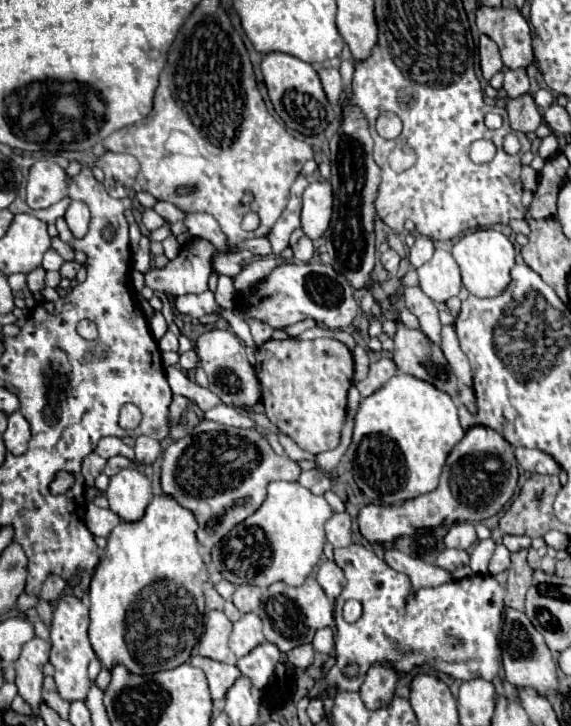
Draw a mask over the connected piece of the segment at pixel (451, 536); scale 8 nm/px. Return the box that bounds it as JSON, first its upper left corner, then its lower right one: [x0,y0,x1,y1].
[445,523,477,549]

